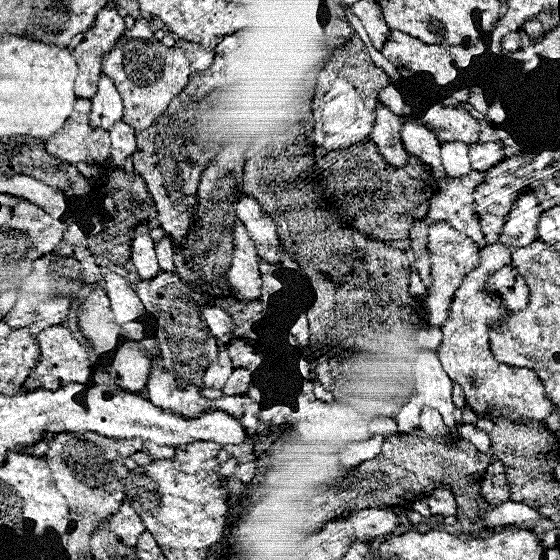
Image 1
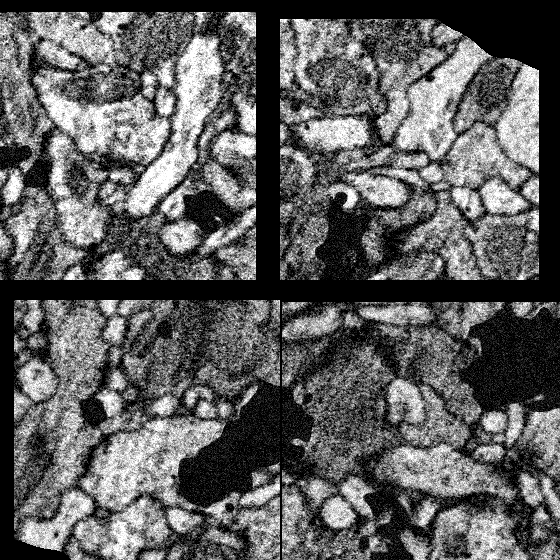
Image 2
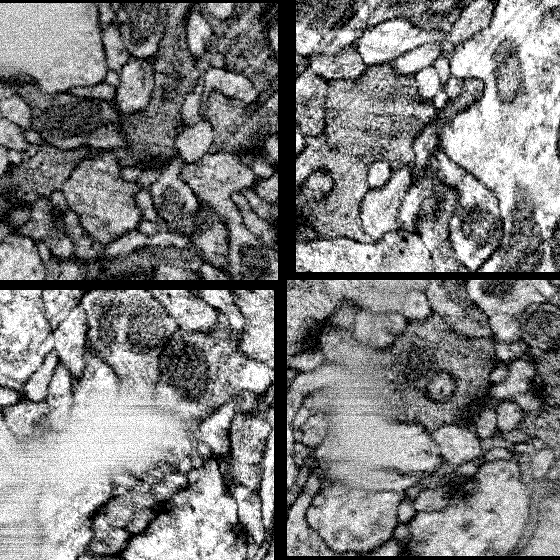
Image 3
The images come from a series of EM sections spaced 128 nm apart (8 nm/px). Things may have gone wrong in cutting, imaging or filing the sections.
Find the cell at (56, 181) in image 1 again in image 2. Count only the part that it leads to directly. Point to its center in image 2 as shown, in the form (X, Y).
(482, 103)

